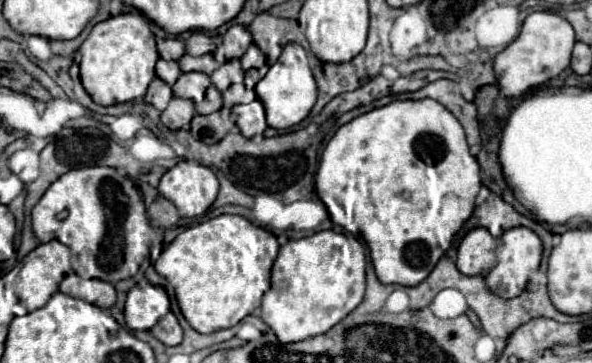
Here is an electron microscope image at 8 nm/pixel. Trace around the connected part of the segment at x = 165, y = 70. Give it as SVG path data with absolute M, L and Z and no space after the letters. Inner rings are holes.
M160 59L158 63L156 63L156 75L162 79L162 81L166 81L168 85L174 85L176 83L176 79L180 77L180 67L178 67L178 63L176 61L164 61L164 59Z

